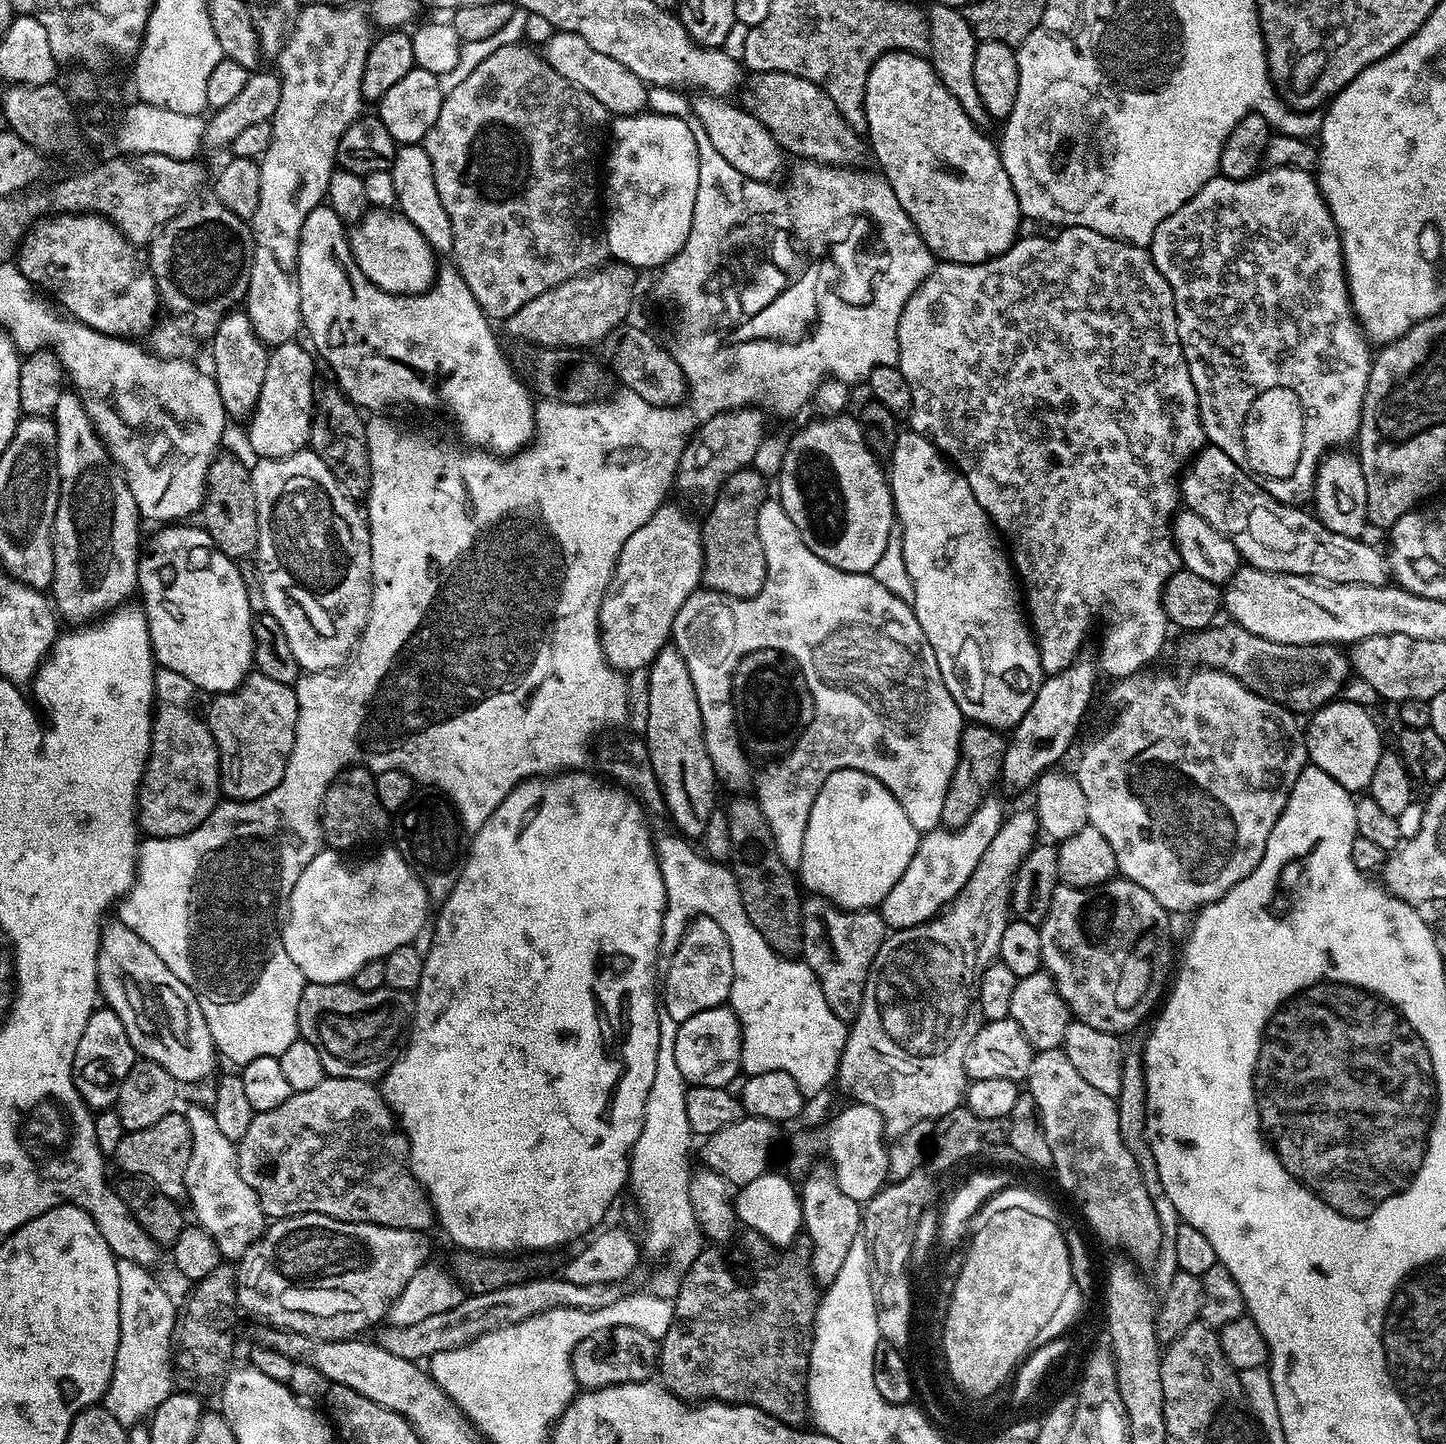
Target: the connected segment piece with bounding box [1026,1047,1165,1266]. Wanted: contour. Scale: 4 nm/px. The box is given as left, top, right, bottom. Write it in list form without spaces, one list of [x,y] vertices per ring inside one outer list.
[[[1063,1047],[1051,1048],[1045,1052],[1037,1051],[1033,1055],[1026,1090],[1034,1098],[1034,1102],[1038,1102],[1042,1130],[1047,1131],[1048,1141],[1051,1141],[1060,1178],[1079,1197],[1088,1219],[1096,1226],[1096,1231],[1105,1239],[1128,1247],[1140,1266],[1151,1265],[1155,1261],[1156,1251],[1165,1241],[1164,1231],[1158,1222],[1158,1214],[1154,1210],[1150,1194],[1142,1182],[1138,1164],[1134,1162],[1134,1154],[1130,1154],[1130,1150],[1126,1150],[1126,1142],[1122,1142],[1115,1099],[1102,1094],[1102,1090],[1094,1090],[1094,1086],[1090,1086],[1086,1078],[1082,1078],[1082,1074],[1074,1070],[1070,1058],[1066,1058]]]

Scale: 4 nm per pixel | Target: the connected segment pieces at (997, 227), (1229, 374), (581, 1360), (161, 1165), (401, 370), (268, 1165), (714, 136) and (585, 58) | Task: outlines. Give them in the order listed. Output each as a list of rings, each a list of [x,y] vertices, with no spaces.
[[[887,52],[885,56],[878,58],[878,62],[874,62],[874,66],[870,70],[870,78],[866,82],[864,117],[868,123],[866,140],[870,145],[871,154],[873,152],[876,155],[877,162],[880,163],[878,165],[879,171],[894,190],[894,198],[898,198],[898,202],[902,202],[902,210],[906,210],[906,214],[910,218],[910,222],[914,222],[922,242],[926,242],[926,246],[931,250],[937,261],[949,264],[981,264],[987,260],[993,260],[996,256],[1001,256],[1003,252],[1016,243],[1022,217],[1018,198],[1010,186],[1010,178],[1000,161],[999,147],[993,141],[991,144],[983,136],[984,132],[972,123],[966,111],[962,110],[958,100],[939,80],[939,76],[932,68],[928,58],[915,52]]]
[[[1269,168],[1257,171],[1256,175],[1245,180],[1231,180],[1225,176],[1217,174],[1213,180],[1206,182],[1190,202],[1186,202],[1174,214],[1167,216],[1162,222],[1158,222],[1158,230],[1154,230],[1154,238],[1150,245],[1152,261],[1154,266],[1170,282],[1170,290],[1174,294],[1174,310],[1176,311],[1176,321],[1178,322],[1178,338],[1184,351],[1184,357],[1190,370],[1190,380],[1194,382],[1194,390],[1198,394],[1200,403],[1200,421],[1204,427],[1204,435],[1207,443],[1211,447],[1222,450],[1230,459],[1242,456],[1242,446],[1240,446],[1240,420],[1246,410],[1246,404],[1242,400],[1242,360],[1250,362],[1250,352],[1254,352],[1254,374],[1258,376],[1260,372],[1266,376],[1268,364],[1272,364],[1272,372],[1280,370],[1278,380],[1286,380],[1290,384],[1292,380],[1296,382],[1298,394],[1304,398],[1304,406],[1308,412],[1308,436],[1310,436],[1310,458],[1304,454],[1298,456],[1296,466],[1292,474],[1304,474],[1306,478],[1310,472],[1316,472],[1321,460],[1325,455],[1341,446],[1348,446],[1355,441],[1356,435],[1360,433],[1360,419],[1362,418],[1362,402],[1366,398],[1366,386],[1368,385],[1368,375],[1372,369],[1374,359],[1373,349],[1366,339],[1363,328],[1356,320],[1356,315],[1352,312],[1352,299],[1348,296],[1348,276],[1344,272],[1344,251],[1340,245],[1340,235],[1334,226],[1334,218],[1328,209],[1328,203],[1322,198],[1320,188],[1316,184],[1316,177],[1312,172],[1298,170],[1297,168]]]
[[[614,1326],[590,1334],[590,1338],[578,1341],[576,1349],[572,1351],[574,1378],[577,1385],[584,1390],[651,1380],[657,1368],[657,1341],[649,1333],[634,1330],[630,1326]]]
[[[176,1110],[168,1112],[154,1125],[147,1126],[144,1130],[125,1132],[114,1155],[117,1166],[122,1171],[128,1172],[124,1174],[132,1178],[143,1178],[174,1201],[179,1201],[185,1195],[184,1171],[186,1162],[190,1162],[192,1145],[187,1115],[180,1113],[179,1116],[178,1113]]]
[[[321,206],[310,210],[310,214],[306,214],[306,222],[302,222],[302,234],[298,246],[298,286],[300,287],[300,318],[303,331],[305,333],[308,331],[315,355],[321,361],[324,359],[332,367],[332,372],[336,375],[337,380],[335,383],[340,391],[357,408],[361,410],[369,408],[369,413],[372,414],[383,413],[388,410],[384,408],[392,408],[395,404],[413,404],[416,408],[429,408],[432,412],[438,411],[439,408],[445,408],[452,415],[452,420],[456,423],[461,438],[465,440],[465,442],[463,441],[465,445],[476,450],[493,453],[501,458],[507,458],[531,444],[533,436],[536,435],[536,404],[528,397],[529,385],[525,381],[524,385],[516,377],[515,370],[508,365],[508,360],[504,357],[504,352],[500,349],[495,334],[492,333],[493,325],[478,306],[478,302],[474,302],[474,294],[470,294],[470,286],[466,286],[466,282],[455,269],[449,265],[448,267],[441,265],[432,287],[418,296],[395,296],[392,292],[382,290],[371,284],[366,278],[366,274],[362,274],[362,270],[356,265],[356,259],[352,256],[352,247],[348,245],[345,221],[340,219],[339,214],[331,206]]]
[[[328,1076],[322,1082],[318,1082],[318,1086],[314,1086],[314,1090],[293,1092],[290,1098],[286,1098],[286,1102],[282,1102],[282,1106],[274,1106],[274,1110],[257,1112],[253,1115],[246,1134],[238,1141],[240,1173],[242,1178],[246,1178],[246,1186],[250,1186],[258,1194],[264,1215],[268,1218],[283,1218],[297,1216],[303,1212],[317,1212],[323,1216],[338,1218],[342,1222],[377,1224],[411,1232],[427,1233],[428,1227],[434,1224],[432,1201],[428,1199],[428,1194],[420,1187],[420,1183],[412,1177],[412,1170],[408,1166],[408,1139],[405,1138],[403,1131],[397,1130],[397,1128],[398,1121],[392,1109],[388,1107],[388,1103],[380,1095],[380,1089],[375,1083],[358,1078]]]
[[[700,94],[697,97],[692,104],[692,112],[700,119],[700,124],[704,127],[703,139],[714,146],[714,150],[722,154],[735,170],[740,170],[747,178],[775,181],[777,179],[775,176],[779,174],[786,156],[766,130],[766,126],[762,126],[760,119],[743,107],[740,109],[728,104],[732,102],[727,99],[707,94]]]
[[[553,31],[552,36],[542,45],[542,55],[546,63],[554,66],[554,70],[558,70],[562,78],[566,78],[566,82],[598,98],[598,102],[606,106],[609,114],[633,116],[636,112],[647,109],[648,88],[644,81],[638,78],[638,74],[626,70],[622,62],[614,62],[614,58],[606,58],[606,54],[598,54],[598,50],[594,50],[590,42],[586,42],[586,38],[569,32]]]

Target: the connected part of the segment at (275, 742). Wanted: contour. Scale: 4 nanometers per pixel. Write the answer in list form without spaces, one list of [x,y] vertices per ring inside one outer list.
[[[253,671],[248,679],[232,692],[221,692],[211,697],[206,723],[212,731],[216,749],[220,751],[220,790],[230,800],[262,798],[282,782],[286,762],[294,750],[294,734],[298,722],[298,698],[291,684],[274,682],[261,672]]]

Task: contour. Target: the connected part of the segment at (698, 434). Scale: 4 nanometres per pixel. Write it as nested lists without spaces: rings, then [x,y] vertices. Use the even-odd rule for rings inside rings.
[[[756,406],[733,408],[730,412],[719,412],[714,418],[701,424],[684,445],[684,453],[680,455],[676,467],[675,487],[692,496],[715,497],[729,476],[751,465],[759,443],[766,435],[763,414],[765,415]]]

